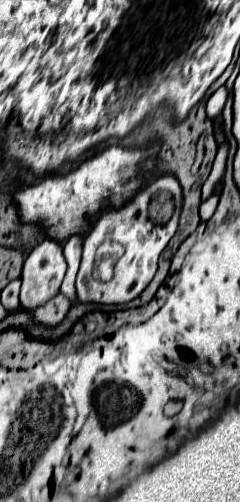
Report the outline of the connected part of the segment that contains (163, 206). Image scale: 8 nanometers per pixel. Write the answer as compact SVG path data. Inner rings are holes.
M153 183L151 189L141 191L139 197L135 197L129 205L121 207L121 211L119 211L121 215L103 213L99 217L99 221L95 223L95 227L91 229L91 233L85 237L85 241L81 237L71 237L69 243L63 247L63 253L65 253L67 265L79 265L79 261L81 261L77 281L75 281L77 301L95 303L95 305L121 305L121 303L129 303L135 297L139 297L141 287L145 289L157 271L157 261L159 261L161 251L165 249L169 239L177 231L179 211L181 211L181 197L175 199L175 197L171 197L171 193L161 193L159 185ZM151 231L155 231L155 233L151 233ZM105 239L113 239L125 247L123 257L115 265L115 277L109 283L97 281L91 275L95 251ZM81 243L83 243L83 259L81 259Z

